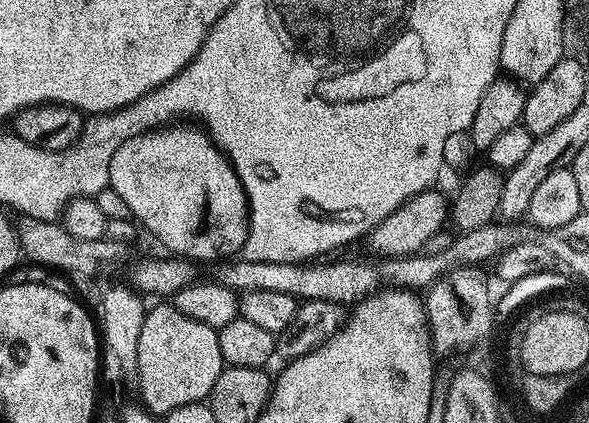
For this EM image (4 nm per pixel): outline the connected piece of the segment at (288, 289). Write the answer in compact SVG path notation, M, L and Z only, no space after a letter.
M494 220L485 226L460 233L457 240L435 254L427 252L406 258L391 258L380 263L383 265L376 272L373 265L362 264L359 260L335 260L332 264L323 264L327 262L278 264L277 262L253 262L242 258L228 258L214 265L213 280L214 283L225 286L236 294L253 290L277 290L277 294L289 294L299 302L331 300L335 304L354 306L380 287L379 280L391 280L387 282L394 282L399 286L410 286L415 290L426 290L455 267L485 264L488 259L488 262L496 259L505 250L522 243L536 243L537 246L543 246L543 240L539 240L539 236L551 236L551 228L537 228L529 220Z

